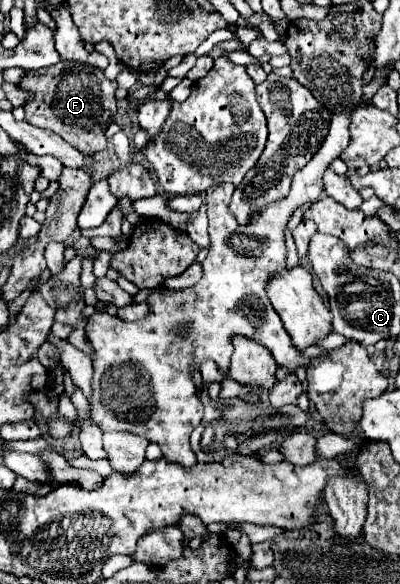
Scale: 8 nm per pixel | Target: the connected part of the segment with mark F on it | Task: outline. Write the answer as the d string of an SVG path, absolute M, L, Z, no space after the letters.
M61 60L57 66L25 72L21 86L33 92L33 98L27 100L23 106L25 120L29 124L45 130L53 130L83 154L95 154L107 148L105 130L113 120L113 114L117 112L115 106L117 82L107 80L101 70L79 62Z

